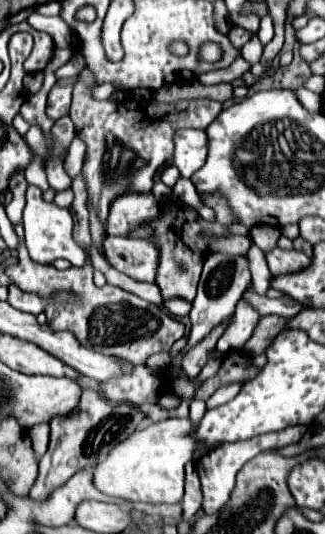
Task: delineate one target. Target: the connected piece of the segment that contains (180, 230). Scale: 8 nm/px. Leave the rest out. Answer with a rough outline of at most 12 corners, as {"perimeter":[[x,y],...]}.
{"perimeter":[[220,193],[200,195],[216,213],[162,203],[130,233],[160,251],[164,301],[194,301],[204,257],[238,223]]}

